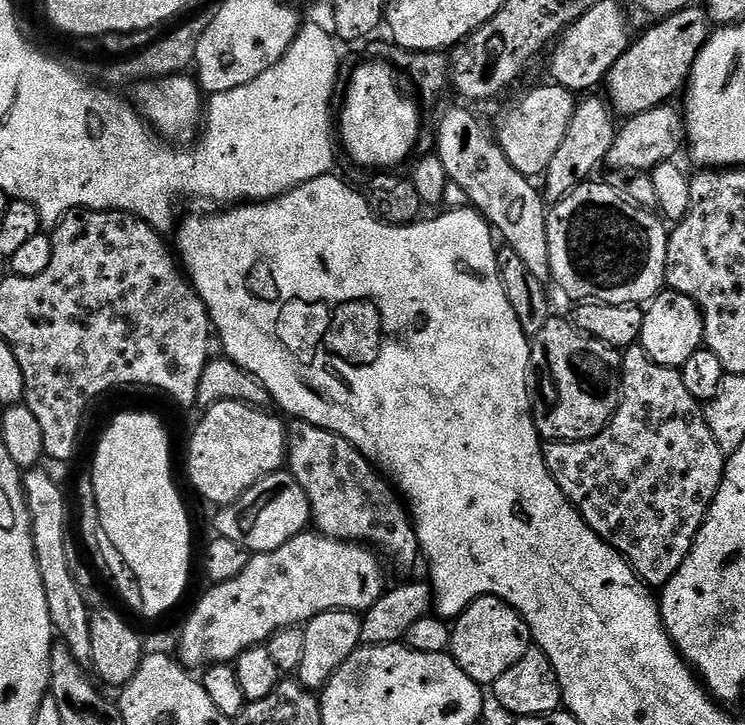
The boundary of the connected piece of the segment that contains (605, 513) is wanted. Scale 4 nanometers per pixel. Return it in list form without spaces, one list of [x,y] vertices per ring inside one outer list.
[[[639,346],[625,348],[620,361],[620,404],[612,416],[612,421],[607,424],[597,436],[589,440],[574,440],[571,442],[548,442],[543,445],[544,461],[562,494],[578,510],[578,514],[614,550],[618,550],[628,559],[632,566],[632,571],[653,590],[663,589],[664,585],[674,578],[674,574],[682,566],[686,554],[690,554],[694,538],[698,530],[704,524],[706,514],[718,494],[718,486],[724,477],[724,466],[726,463],[726,453],[720,449],[718,442],[714,442],[714,434],[710,434],[710,426],[704,417],[704,408],[701,401],[696,400],[690,390],[686,390],[686,385],[682,382],[682,374],[678,368],[667,368],[658,366],[658,362],[651,360],[646,354],[646,350]]]

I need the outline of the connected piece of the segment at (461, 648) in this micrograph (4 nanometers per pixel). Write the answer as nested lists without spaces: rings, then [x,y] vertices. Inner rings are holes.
[[[483,596],[475,600],[461,616],[456,617],[451,630],[450,655],[454,658],[454,662],[458,662],[462,671],[481,686],[491,686],[495,680],[502,678],[502,674],[506,674],[506,670],[510,670],[510,666],[514,666],[514,662],[520,661],[522,654],[526,654],[526,650],[533,647],[532,635],[524,619],[497,596]]]

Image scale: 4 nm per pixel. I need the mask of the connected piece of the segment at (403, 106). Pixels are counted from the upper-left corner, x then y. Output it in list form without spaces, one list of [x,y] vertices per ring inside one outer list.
[[[368,62],[360,65],[354,72],[346,92],[342,116],[338,118],[338,132],[349,156],[360,166],[376,168],[372,170],[390,170],[404,161],[419,143],[420,112],[417,104],[402,90],[399,73],[388,62]]]

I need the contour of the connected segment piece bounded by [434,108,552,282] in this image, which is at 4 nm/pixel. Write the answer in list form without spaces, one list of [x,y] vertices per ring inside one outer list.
[[[448,108],[440,116],[434,129],[434,154],[446,166],[446,174],[453,185],[464,191],[469,205],[475,208],[493,229],[499,239],[511,248],[526,270],[541,282],[551,277],[550,242],[548,241],[548,214],[545,197],[529,177],[523,176],[506,158],[499,143],[480,125],[480,120],[464,108]]]

